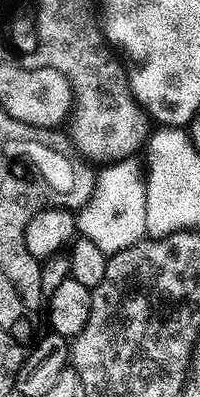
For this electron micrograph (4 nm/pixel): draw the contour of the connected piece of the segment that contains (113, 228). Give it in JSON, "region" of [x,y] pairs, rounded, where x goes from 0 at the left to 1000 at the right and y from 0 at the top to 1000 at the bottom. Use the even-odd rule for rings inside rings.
{"region":[[[635,395],[525,416],[485,436],[455,499],[385,537],[385,582],[540,642],[620,630],[730,589],[725,441],[675,395]]]}

